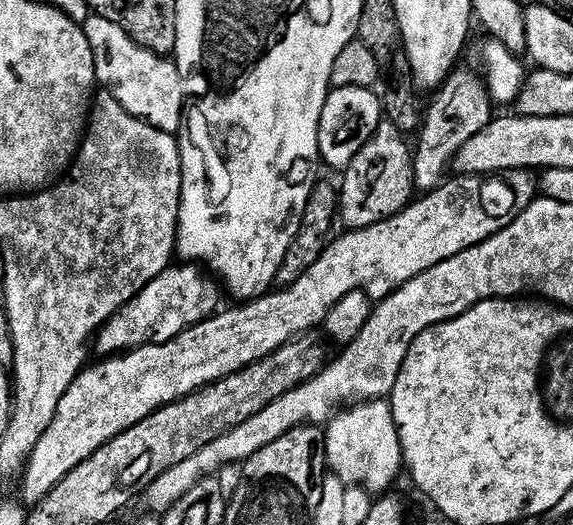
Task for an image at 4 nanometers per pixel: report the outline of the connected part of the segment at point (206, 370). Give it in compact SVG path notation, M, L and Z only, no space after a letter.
M508 169L504 173L491 175L456 175L453 181L437 187L433 193L424 198L413 200L398 215L386 219L382 223L374 223L374 227L349 229L341 232L341 237L329 240L320 256L293 285L285 285L269 292L254 301L241 304L240 309L232 309L229 313L217 312L209 319L193 325L174 339L158 344L151 342L141 345L123 355L110 356L98 361L98 364L87 366L81 370L74 383L59 399L54 419L51 420L30 456L25 462L22 473L24 477L24 495L38 503L49 493L65 475L76 466L99 450L110 439L114 439L124 430L134 427L151 413L188 397L196 389L221 381L226 375L236 374L247 365L253 365L258 359L278 351L290 339L300 336L323 326L326 315L338 302L350 293L364 292L373 302L379 303L389 297L395 289L401 289L410 279L430 271L430 267L438 267L446 259L454 259L462 251L490 239L498 231L507 227L516 214L527 205L532 204L538 193L538 185L533 174L527 169Z

